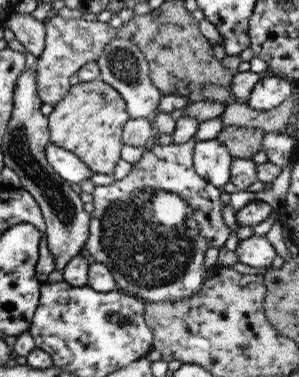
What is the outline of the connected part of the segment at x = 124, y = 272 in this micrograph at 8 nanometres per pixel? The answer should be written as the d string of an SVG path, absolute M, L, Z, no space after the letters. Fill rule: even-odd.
M191 137L187 142L183 144L171 143L168 145L156 144L151 148L146 147L143 150L143 156L138 162L133 164L131 172L125 176L124 180L117 180L109 186L97 186L95 192L93 192L93 204L94 210L91 213L91 224L89 228L89 236L85 243L85 254L90 258L90 261L101 262L108 266L111 271L118 290L123 291L127 295L132 295L145 302L175 302L175 300L187 300L191 298L193 294L197 294L203 286L205 280L205 251L209 248L222 248L225 241L229 238L230 228L225 224L222 218L222 203L220 200L219 188L213 186L213 184L207 183L201 176L197 175L194 170L194 146L196 138Z

